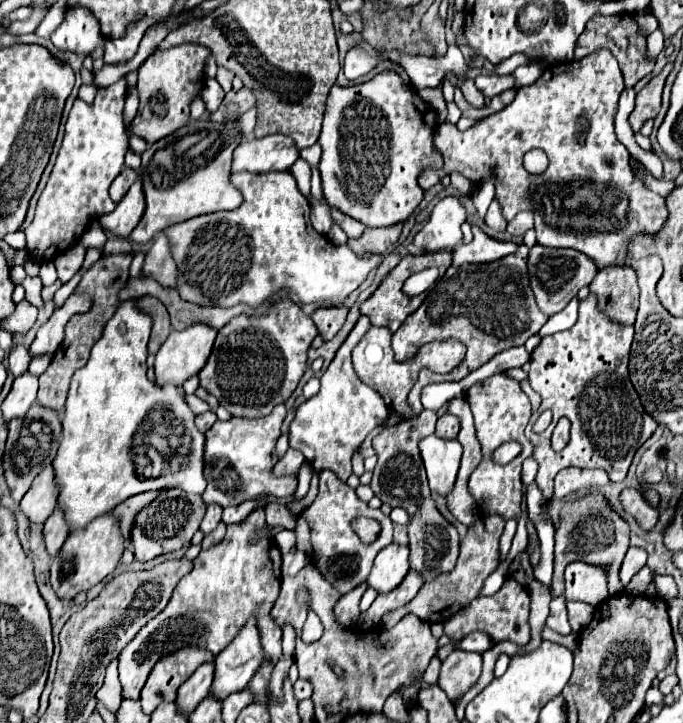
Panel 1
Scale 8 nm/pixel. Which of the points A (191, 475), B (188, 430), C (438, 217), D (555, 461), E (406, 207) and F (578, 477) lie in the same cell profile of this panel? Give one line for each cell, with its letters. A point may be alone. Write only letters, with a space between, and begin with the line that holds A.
A B
C
D
E
F

